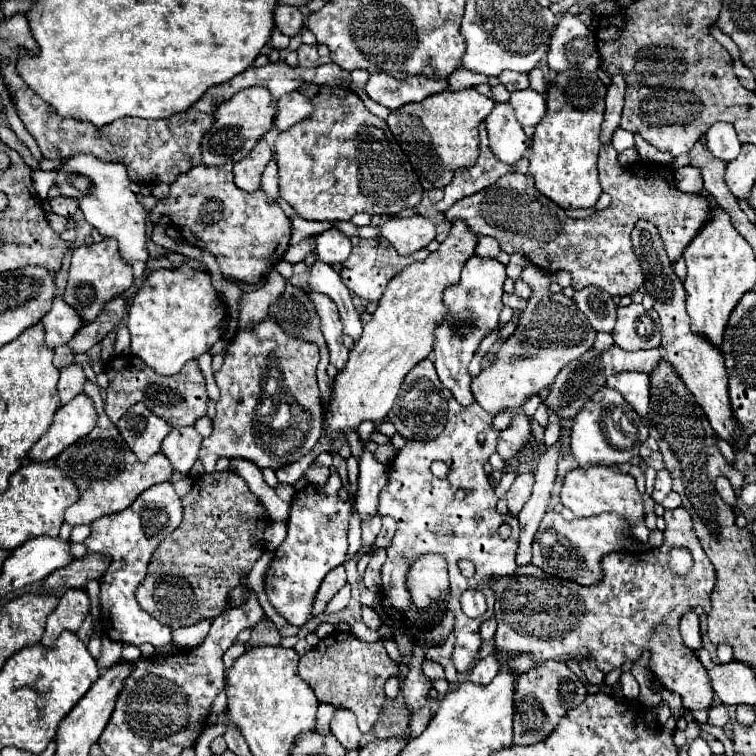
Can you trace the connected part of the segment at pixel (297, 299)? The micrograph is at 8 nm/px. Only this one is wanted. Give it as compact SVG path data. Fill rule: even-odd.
M292 283L286 285L284 293L270 307L270 317L274 317L288 335L294 335L318 345L320 349L318 371L326 371L330 363L328 361L330 355L328 355L328 347L320 329L320 319L316 315L318 313L310 295L302 287L296 287Z

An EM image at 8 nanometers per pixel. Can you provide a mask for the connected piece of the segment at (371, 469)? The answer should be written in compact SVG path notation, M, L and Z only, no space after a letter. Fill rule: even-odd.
M364 449L356 493L356 509L360 513L360 519L376 515L376 499L386 483L388 483L388 467L378 463L374 455Z

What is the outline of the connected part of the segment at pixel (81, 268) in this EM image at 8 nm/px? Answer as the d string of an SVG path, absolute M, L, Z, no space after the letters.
M104 239L100 243L82 245L72 251L72 263L70 263L68 285L64 291L64 301L70 307L76 307L76 313L84 319L84 323L90 323L98 317L98 313L104 309L104 305L110 299L122 295L132 283L134 283L132 267L120 259L118 243L114 239Z

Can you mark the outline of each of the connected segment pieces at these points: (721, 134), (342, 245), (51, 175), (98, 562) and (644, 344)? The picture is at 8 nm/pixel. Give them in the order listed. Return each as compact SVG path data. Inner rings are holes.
M714 123L706 133L706 141L710 153L722 161L734 160L742 146L732 123Z
M328 229L324 233L320 233L316 237L318 245L316 245L316 253L318 253L318 259L324 261L324 263L344 263L348 257L350 257L350 249L352 249L352 243L350 239L338 231L338 229Z
M34 171L32 173L34 189L36 189L36 193L38 193L40 199L46 199L46 193L54 185L56 177L58 177L58 171Z
M86 555L74 559L62 569L56 569L42 581L42 589L60 589L60 587L84 587L90 579L100 579L108 567L108 557L104 555Z
M630 303L628 307L618 307L618 321L612 331L614 343L626 351L636 349L654 349L660 347L660 321L656 319L656 311L646 311L640 303Z

